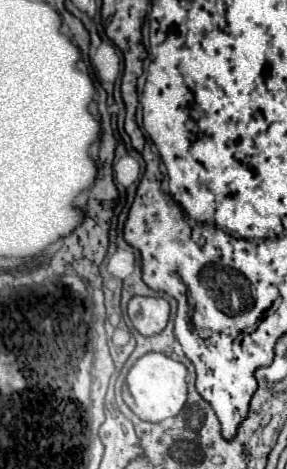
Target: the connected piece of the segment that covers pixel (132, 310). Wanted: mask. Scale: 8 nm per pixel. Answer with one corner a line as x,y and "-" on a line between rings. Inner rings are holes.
134,296
128,302
128,316
132,326
144,334
152,336
164,330
168,316
170,316
170,306
164,298
148,298
148,296

